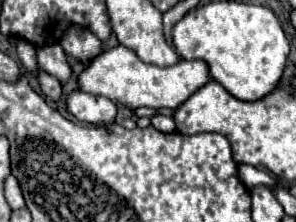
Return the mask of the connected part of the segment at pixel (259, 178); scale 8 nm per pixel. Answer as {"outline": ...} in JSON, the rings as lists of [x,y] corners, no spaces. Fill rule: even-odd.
{"outline":[[[240,164],[240,166],[238,166],[238,176],[242,178],[242,184],[244,184],[248,190],[252,190],[254,186],[270,186],[270,190],[274,190],[274,188],[278,186],[276,180],[274,180],[268,172],[258,170],[258,168],[250,166],[250,164]]]}

